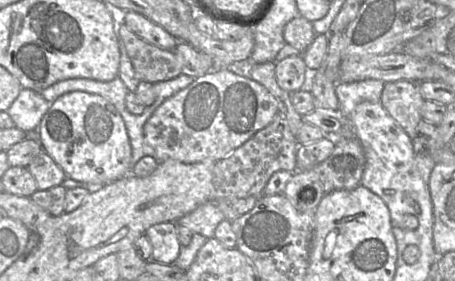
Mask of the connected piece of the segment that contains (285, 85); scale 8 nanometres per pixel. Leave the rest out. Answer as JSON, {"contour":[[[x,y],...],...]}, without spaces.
{"contour":[[[301,56],[284,58],[275,64],[275,74],[280,87],[288,93],[306,89],[310,72]]]}

